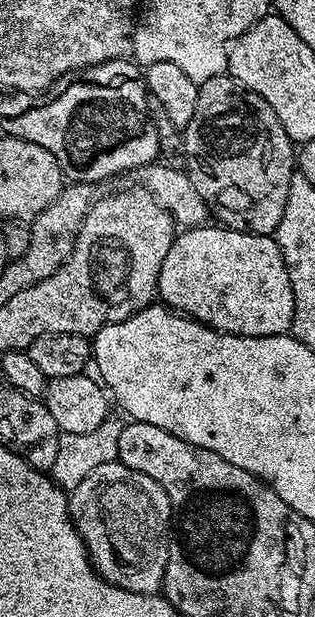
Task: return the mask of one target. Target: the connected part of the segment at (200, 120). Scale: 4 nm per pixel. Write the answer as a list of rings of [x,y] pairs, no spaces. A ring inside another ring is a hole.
[[[224,72],[199,83],[197,109],[193,112],[193,120],[189,120],[189,124],[182,127],[181,133],[183,135],[183,157],[187,175],[191,178],[193,188],[197,188],[201,200],[205,200],[214,221],[226,226],[229,230],[240,230],[246,234],[274,235],[277,224],[281,224],[281,216],[285,212],[285,200],[289,196],[291,177],[297,172],[297,150],[290,136],[285,132],[285,128],[281,128],[281,120],[277,120],[277,112],[273,112],[273,108],[269,108],[269,104],[265,104],[261,95],[245,88],[236,78],[232,78],[230,73]]]

